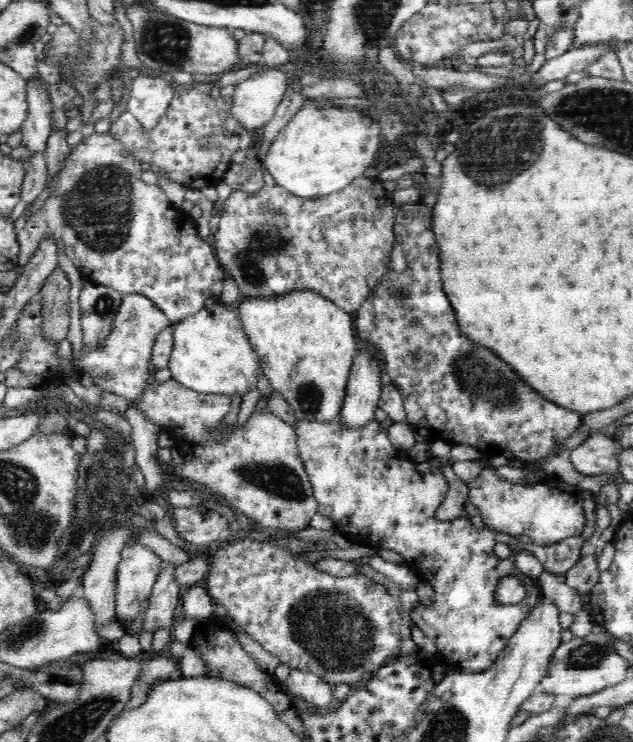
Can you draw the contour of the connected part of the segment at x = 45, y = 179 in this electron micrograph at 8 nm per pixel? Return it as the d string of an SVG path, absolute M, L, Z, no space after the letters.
M36 152L32 158L28 158L26 180L22 186L22 202L28 206L44 192L44 188L48 188L50 174L46 164L48 164L46 152Z

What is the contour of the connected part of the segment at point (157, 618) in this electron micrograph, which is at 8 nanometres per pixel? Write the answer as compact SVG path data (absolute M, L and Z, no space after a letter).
M172 564L164 566L158 576L158 582L154 584L150 606L146 610L146 622L144 622L146 632L152 632L152 634L158 630L172 632L176 626L174 612L180 602L180 588L174 582L174 572L176 568Z

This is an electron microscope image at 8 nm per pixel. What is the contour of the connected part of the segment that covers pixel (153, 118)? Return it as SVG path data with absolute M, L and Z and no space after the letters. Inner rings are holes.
M142 74L132 84L128 112L136 116L138 122L142 122L144 130L152 130L158 126L160 116L166 114L174 96L176 90L168 80L150 78L150 74Z

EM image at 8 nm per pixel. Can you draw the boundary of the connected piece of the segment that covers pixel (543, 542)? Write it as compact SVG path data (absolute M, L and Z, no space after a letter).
M492 466L468 484L470 502L480 510L486 528L492 532L504 532L510 536L528 536L536 546L554 546L570 536L582 536L586 528L584 514L584 490L560 482L558 478L546 478L538 486L520 486L500 476Z

